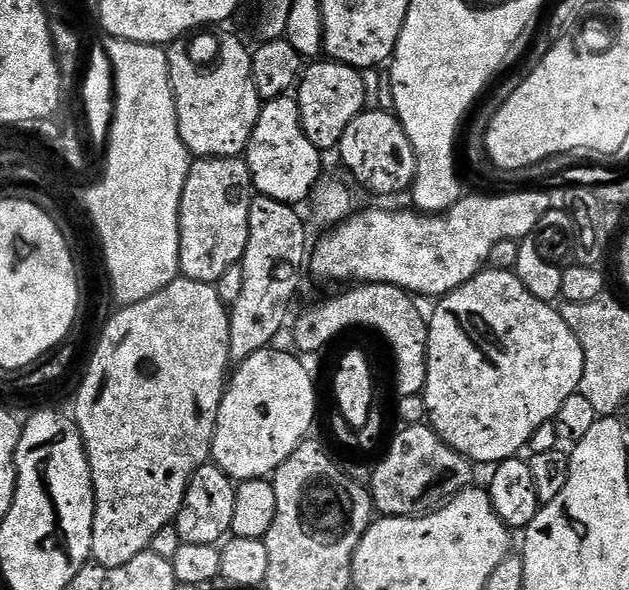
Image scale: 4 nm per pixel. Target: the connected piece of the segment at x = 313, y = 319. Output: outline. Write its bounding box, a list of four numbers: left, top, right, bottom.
[293,283,429,397]

